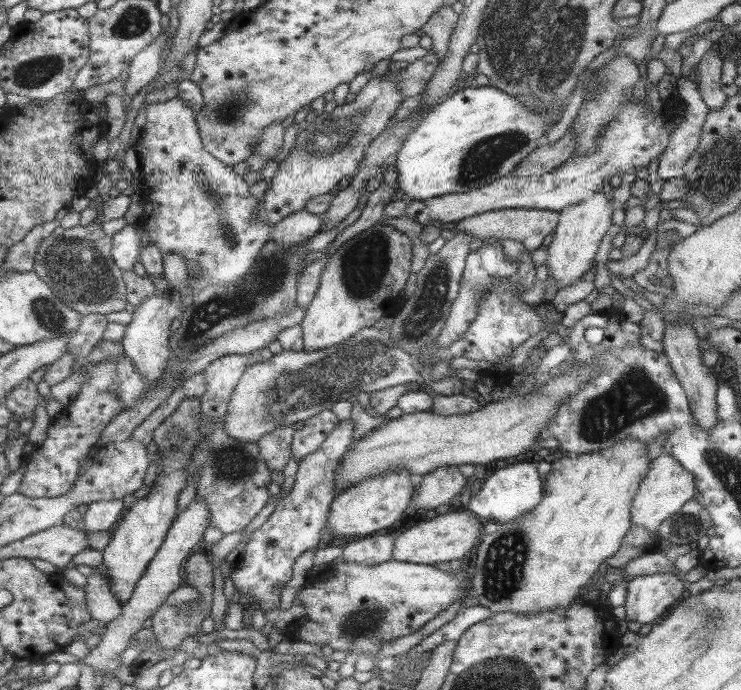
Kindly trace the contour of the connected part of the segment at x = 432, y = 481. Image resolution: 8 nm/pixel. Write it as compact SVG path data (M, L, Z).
M456 466L442 467L416 480L416 498L412 500L414 509L418 510L416 516L422 515L428 510L435 510L438 506L450 502L454 496L458 496L462 492L462 488L466 484L466 478L458 470L459 468Z

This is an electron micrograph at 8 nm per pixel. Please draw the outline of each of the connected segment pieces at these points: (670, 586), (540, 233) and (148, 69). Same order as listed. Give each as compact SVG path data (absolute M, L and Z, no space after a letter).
M671 572L635 577L627 584L626 621L650 624L684 594L684 582Z
M502 209L488 211L487 213L477 214L461 221L455 229L468 232L481 240L496 238L495 240L507 239L521 242L528 252L540 249L544 242L544 238L553 232L558 224L558 212L538 210L538 209Z
M160 34L156 40L148 44L140 53L134 57L128 68L128 79L124 82L124 94L133 98L146 84L159 74L160 56L170 36Z

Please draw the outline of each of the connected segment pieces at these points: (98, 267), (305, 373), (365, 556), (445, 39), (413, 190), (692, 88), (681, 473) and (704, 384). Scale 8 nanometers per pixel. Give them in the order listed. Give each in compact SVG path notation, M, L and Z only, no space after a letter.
M95 218L87 226L77 225L68 229L58 226L38 247L33 271L48 283L60 301L82 316L122 312L128 304L126 285L121 268L110 256L110 248L112 240L102 232L100 219Z
M374 327L364 328L347 341L330 346L330 349L322 348L312 352L284 350L281 354L272 355L272 358L250 366L232 392L231 402L228 404L226 418L224 418L224 429L231 438L239 442L257 443L265 434L278 427L294 425L299 420L307 421L318 413L322 413L323 410L331 410L336 402L358 396L360 392L373 393L404 383L423 384L423 382L415 359L392 342L390 328L380 330Z
M370 535L362 539L352 540L352 544L343 548L344 562L354 562L360 565L374 565L392 559L395 538L392 535Z
M443 6L420 30L420 34L428 36L433 41L433 51L438 56L439 62L442 62L448 53L449 43L458 20L459 15L451 6Z
M491 85L460 88L451 98L423 116L420 125L408 133L408 139L392 160L398 172L398 191L409 196L406 202L476 190L498 177L509 176L520 161L540 148L547 130L556 124L555 117L547 109L541 109L542 113L532 113L516 98L505 93Z
M688 78L677 79L679 97L687 104L687 114L671 132L671 138L664 153L659 157L657 174L663 180L682 177L684 165L700 145L700 133L710 108L700 96L697 83Z
M667 453L651 462L651 469L641 483L639 493L636 494L632 510L632 527L644 527L654 537L658 535L658 529L668 518L679 513L689 501L695 498L695 476L685 470L679 460L675 460Z
M666 323L662 341L664 354L670 359L672 370L675 371L675 376L687 393L697 426L710 432L716 424L716 396L719 385L714 378L712 368L708 368L702 360L700 341L698 332L692 326L675 326Z

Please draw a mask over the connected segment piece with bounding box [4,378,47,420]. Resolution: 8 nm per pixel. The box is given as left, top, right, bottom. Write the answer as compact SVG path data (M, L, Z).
M30 378L22 384L12 388L12 392L6 396L5 405L12 414L17 418L34 420L34 411L36 407L44 401L44 396L38 392L36 382Z

